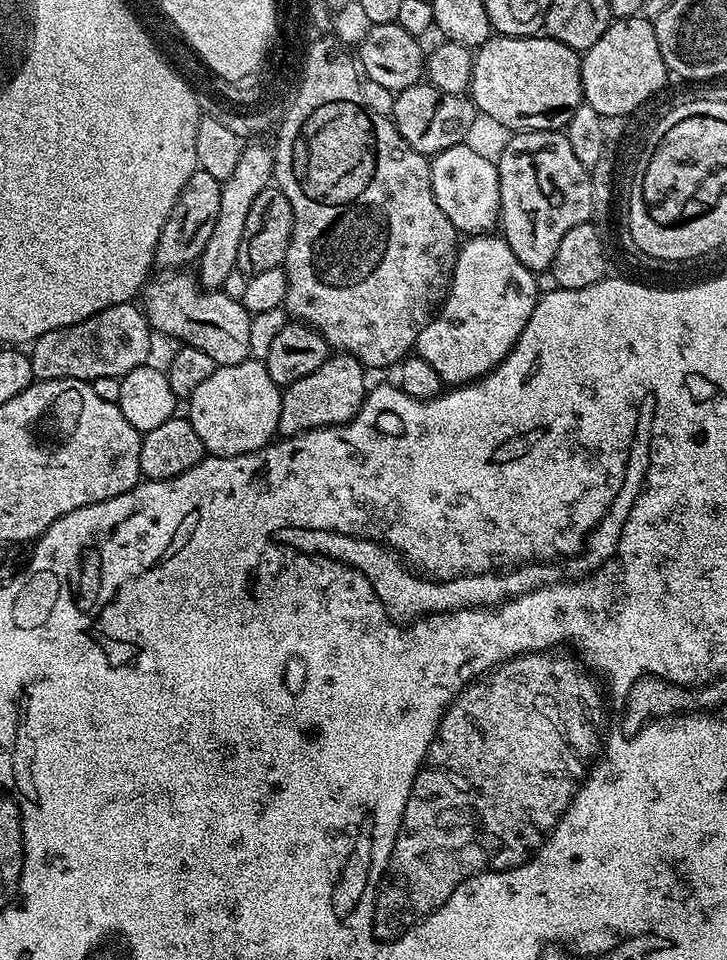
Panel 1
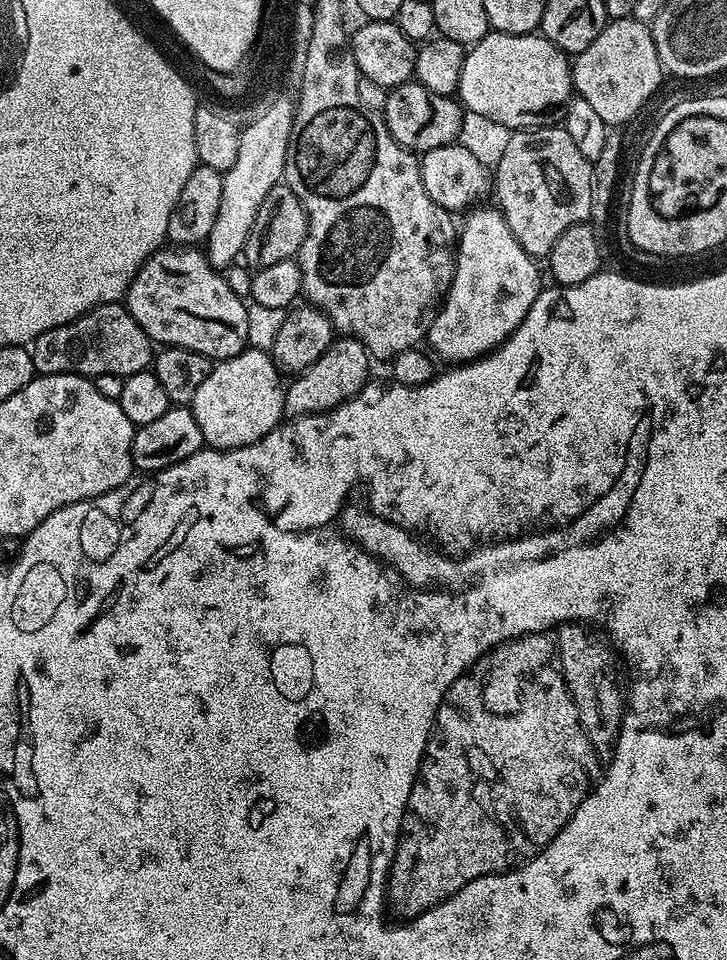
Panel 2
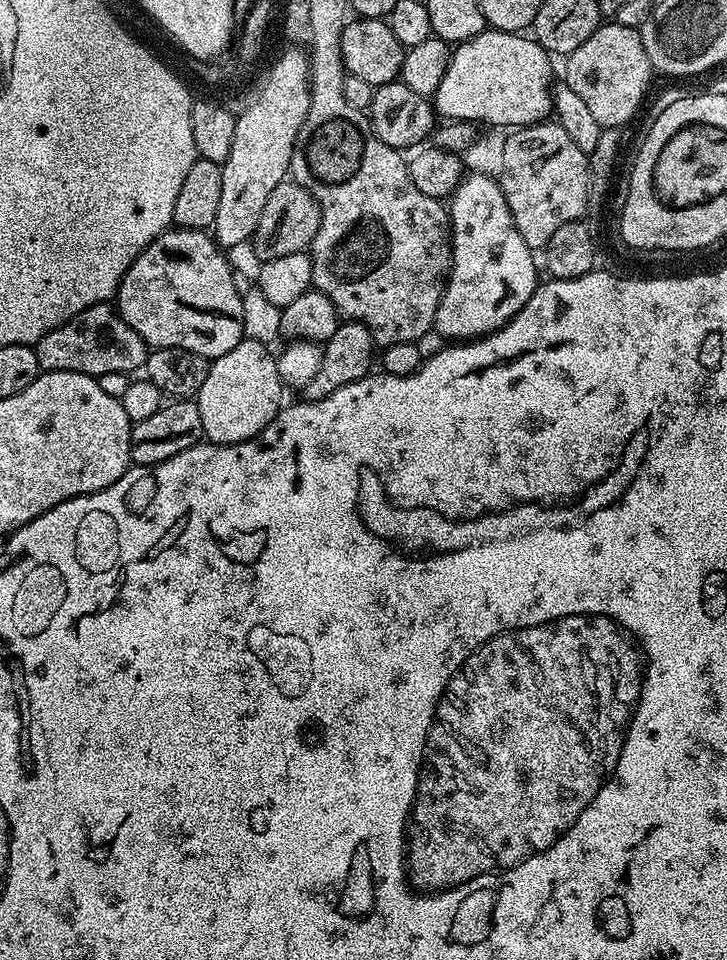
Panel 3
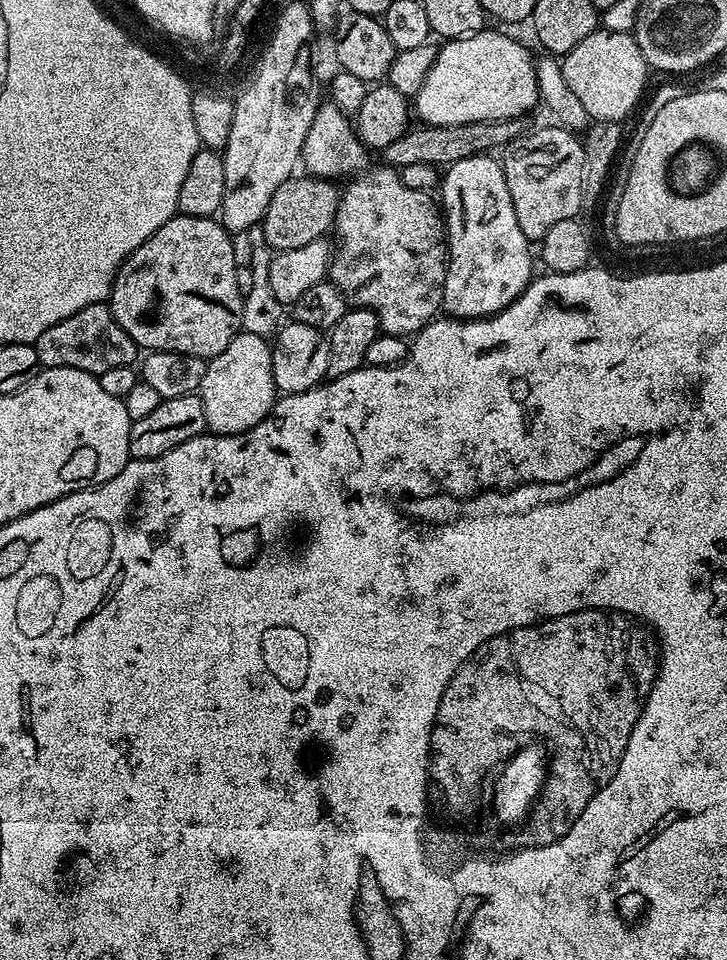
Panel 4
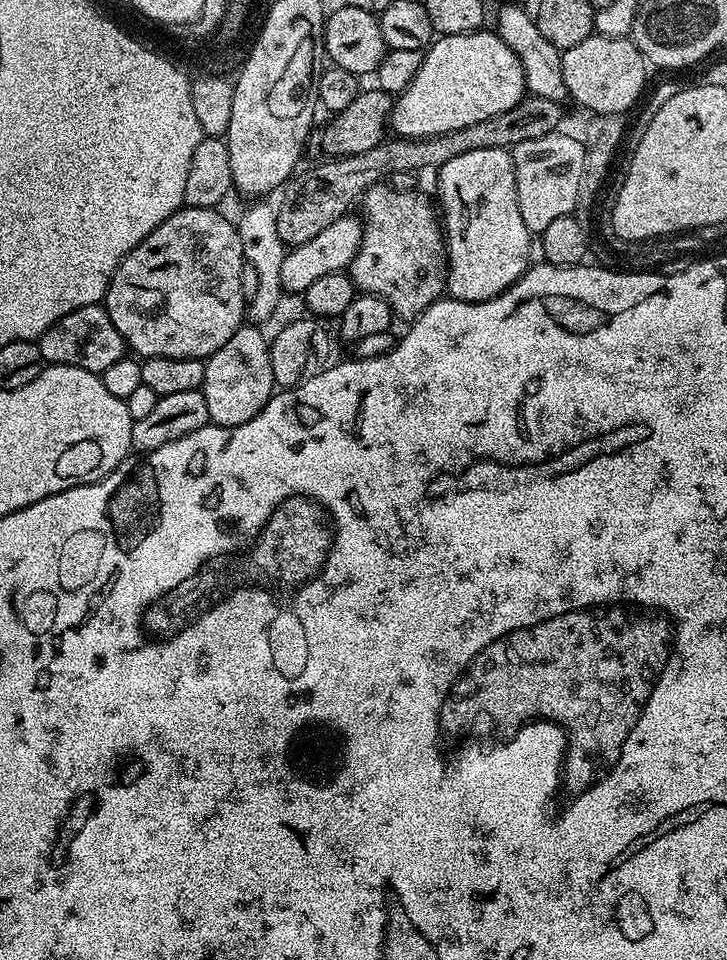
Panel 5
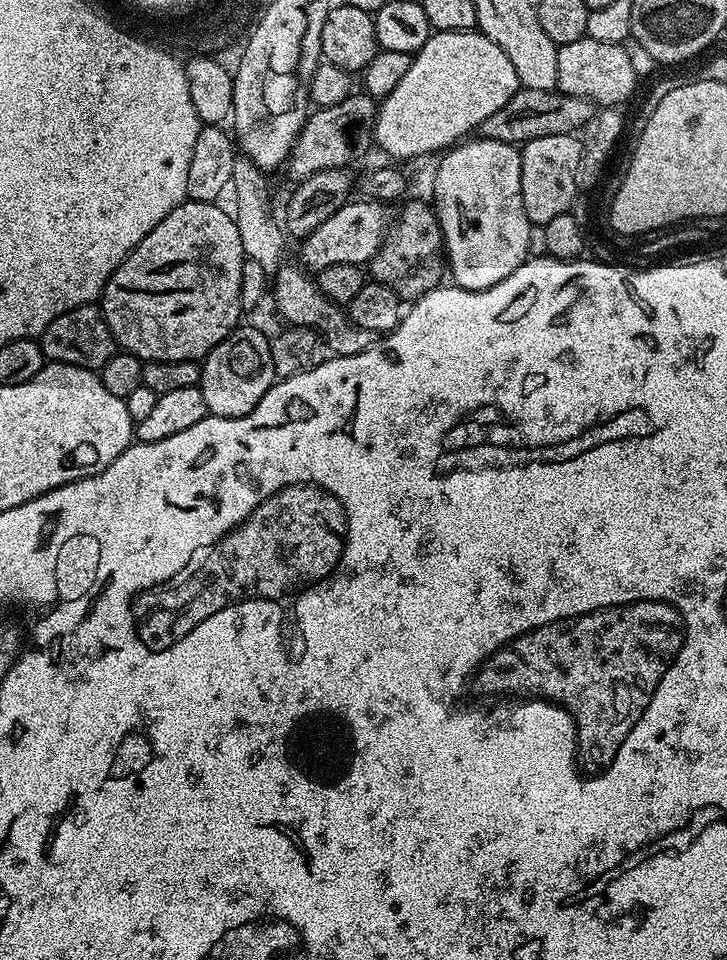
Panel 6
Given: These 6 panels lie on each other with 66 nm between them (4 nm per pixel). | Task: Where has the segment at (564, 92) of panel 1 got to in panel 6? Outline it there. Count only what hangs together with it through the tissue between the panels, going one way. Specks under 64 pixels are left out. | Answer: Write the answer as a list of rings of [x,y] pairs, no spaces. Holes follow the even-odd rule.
[[[433,31],[432,37],[412,56],[412,65],[403,75],[402,82],[398,82],[398,86],[379,101],[374,125],[375,147],[380,147],[396,160],[412,160],[415,156],[428,156],[431,152],[443,153],[475,133],[483,120],[490,118],[494,110],[502,110],[502,106],[506,106],[506,102],[510,102],[520,89],[518,74],[514,74],[510,58],[506,58],[506,53],[480,31]]]

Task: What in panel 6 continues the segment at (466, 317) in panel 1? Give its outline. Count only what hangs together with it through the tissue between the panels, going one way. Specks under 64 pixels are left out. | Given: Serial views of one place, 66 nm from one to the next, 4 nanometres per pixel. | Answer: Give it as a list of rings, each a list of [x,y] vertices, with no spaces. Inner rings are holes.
[[[468,138],[447,149],[439,160],[436,177],[432,180],[432,192],[436,195],[436,217],[440,220],[440,229],[444,231],[446,264],[450,269],[450,280],[452,276],[451,283],[466,290],[486,290],[502,282],[502,278],[514,274],[514,270],[518,270],[518,266],[522,266],[530,256],[528,247],[532,244],[534,225],[522,206],[520,148],[497,140]]]

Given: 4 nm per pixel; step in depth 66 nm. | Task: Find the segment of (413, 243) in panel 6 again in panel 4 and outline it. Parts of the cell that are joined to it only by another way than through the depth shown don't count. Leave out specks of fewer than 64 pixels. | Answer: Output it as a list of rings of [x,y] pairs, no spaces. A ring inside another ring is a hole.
[[[379,166],[372,168],[369,172],[361,174],[357,180],[352,180],[348,184],[345,192],[341,191],[336,205],[336,223],[334,225],[334,236],[340,239],[340,245],[337,243],[334,248],[332,265],[328,267],[327,279],[335,288],[343,294],[344,299],[351,302],[358,308],[369,308],[378,318],[381,333],[390,336],[403,336],[405,338],[415,337],[416,333],[426,327],[430,321],[437,319],[444,303],[444,283],[448,273],[448,242],[446,239],[446,221],[442,215],[441,209],[431,200],[427,191],[411,189],[404,186],[399,171],[391,166]]]

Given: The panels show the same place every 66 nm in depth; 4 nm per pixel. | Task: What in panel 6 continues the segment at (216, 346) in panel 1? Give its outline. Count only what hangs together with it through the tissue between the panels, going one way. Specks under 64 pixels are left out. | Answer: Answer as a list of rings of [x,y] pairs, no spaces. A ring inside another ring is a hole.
[[[185,199],[179,204],[128,257],[106,282],[98,301],[104,320],[110,326],[112,336],[123,351],[134,354],[142,361],[194,360],[203,361],[241,323],[240,287],[242,266],[245,262],[242,250],[240,226],[220,209],[221,205],[206,200]]]

